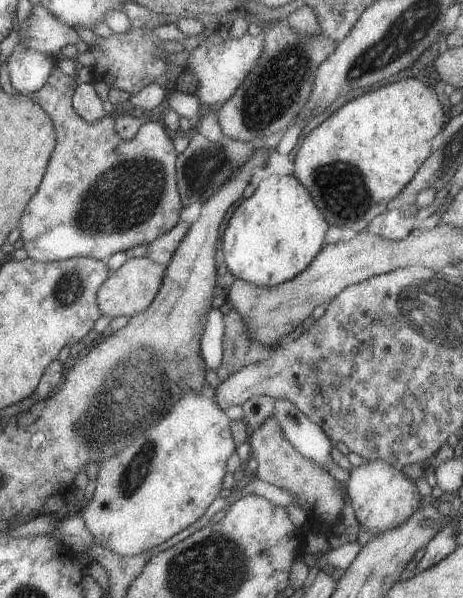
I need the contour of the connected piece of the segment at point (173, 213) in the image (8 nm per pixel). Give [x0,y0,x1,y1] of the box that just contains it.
[19,66,180,262]

